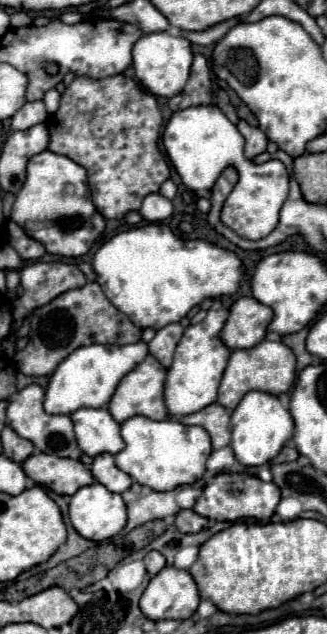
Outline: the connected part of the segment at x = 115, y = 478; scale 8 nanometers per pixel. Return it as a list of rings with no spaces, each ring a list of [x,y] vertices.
[[[110,454],[96,456],[94,462],[92,462],[92,466],[90,466],[90,472],[110,492],[124,492],[132,484],[132,478],[126,472],[122,472],[120,468],[116,468],[114,458]]]

